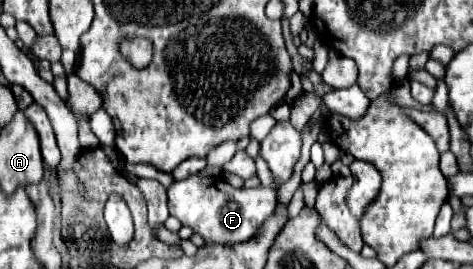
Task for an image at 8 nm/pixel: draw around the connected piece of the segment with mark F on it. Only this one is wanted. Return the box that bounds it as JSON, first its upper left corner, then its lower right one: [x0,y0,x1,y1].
[167,177,277,245]

